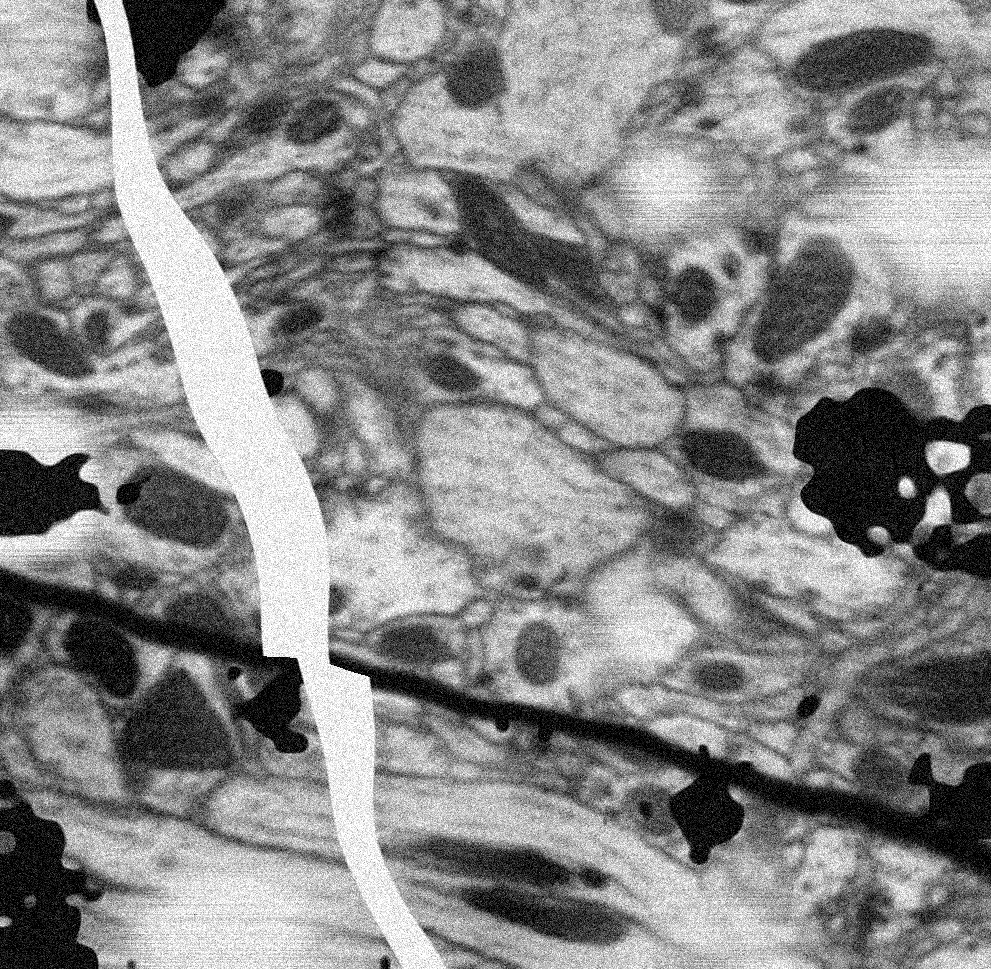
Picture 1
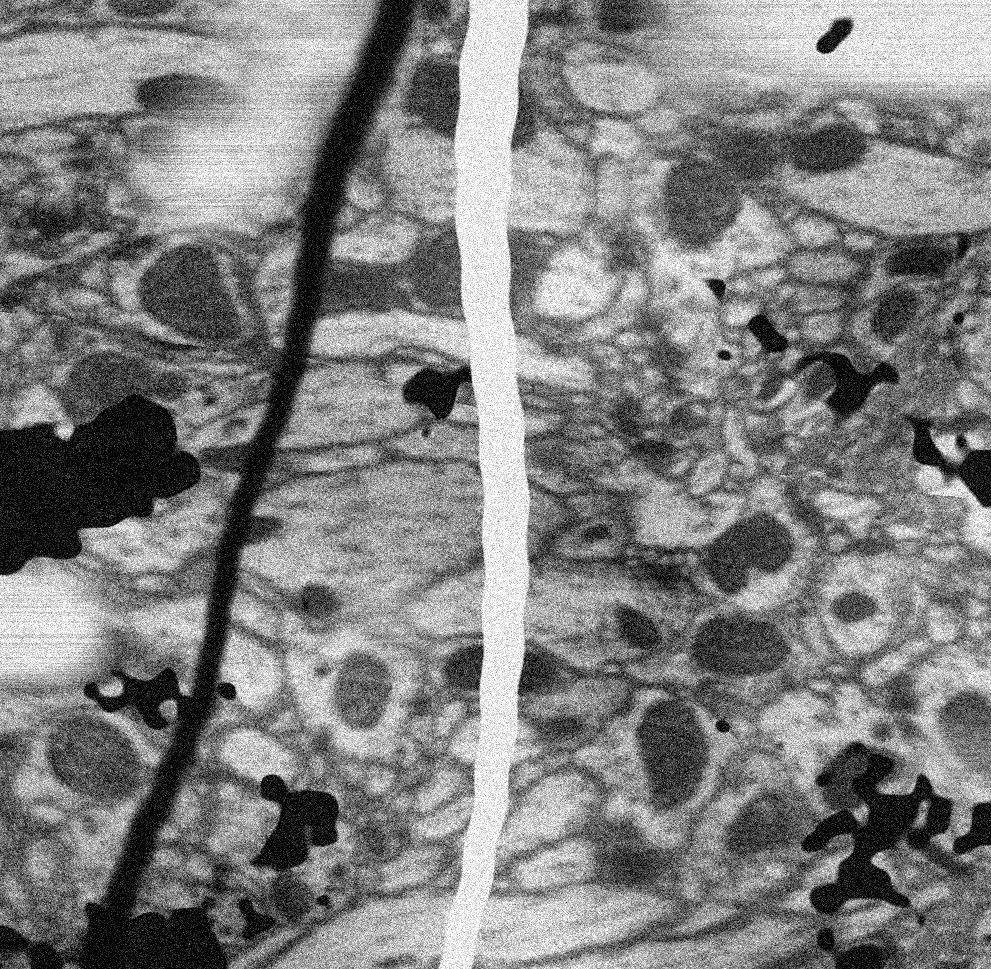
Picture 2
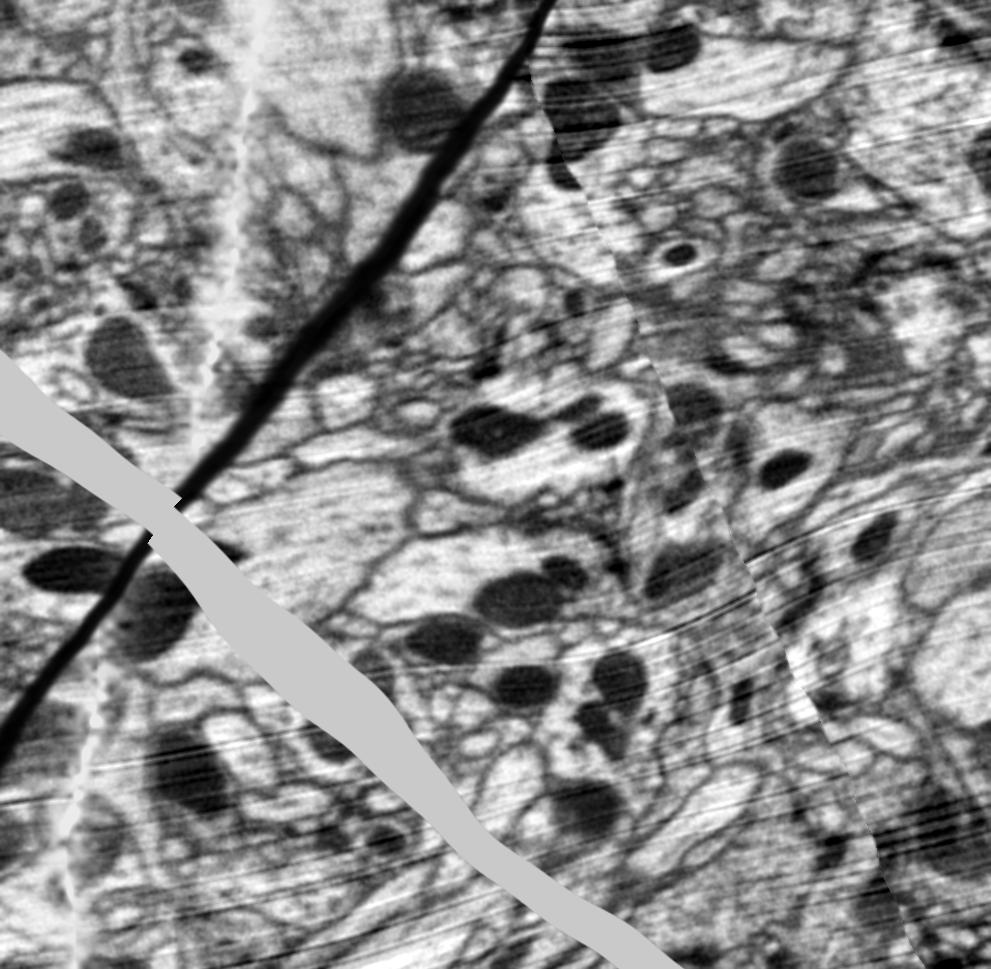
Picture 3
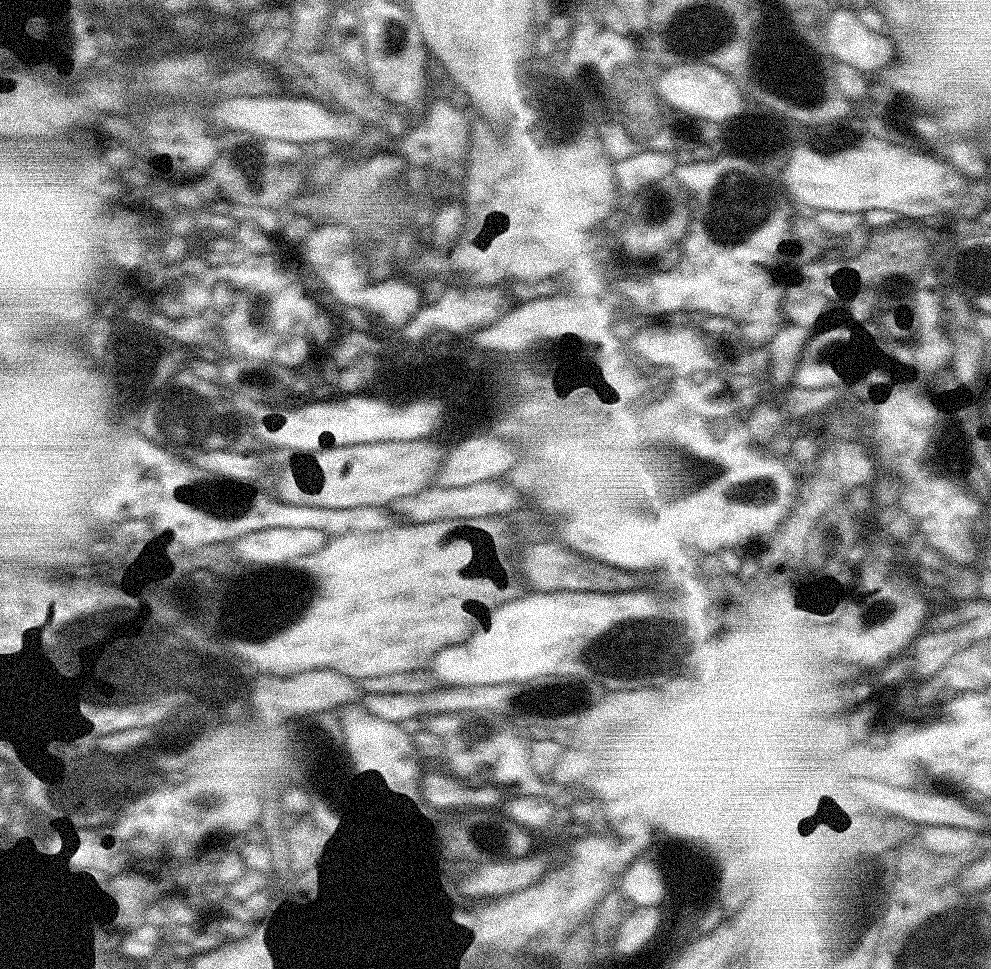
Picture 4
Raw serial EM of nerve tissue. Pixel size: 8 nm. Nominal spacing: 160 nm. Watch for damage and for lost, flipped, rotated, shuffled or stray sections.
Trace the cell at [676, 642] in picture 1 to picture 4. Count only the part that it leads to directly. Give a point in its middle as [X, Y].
[390, 769]

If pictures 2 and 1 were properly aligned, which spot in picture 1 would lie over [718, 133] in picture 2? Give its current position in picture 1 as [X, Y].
[307, 78]

